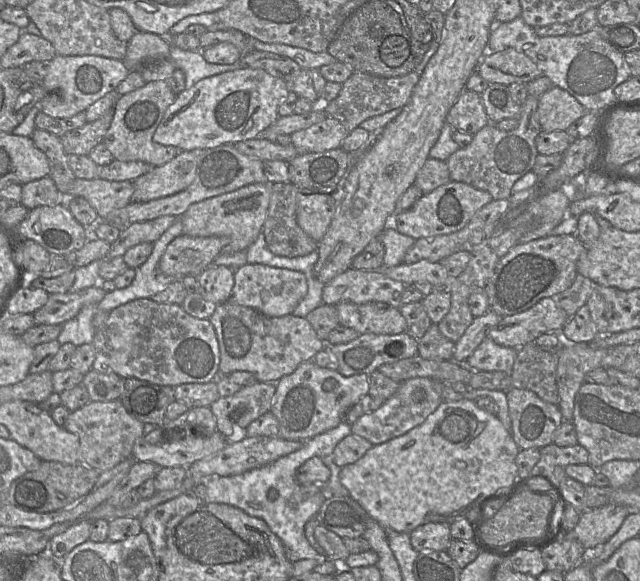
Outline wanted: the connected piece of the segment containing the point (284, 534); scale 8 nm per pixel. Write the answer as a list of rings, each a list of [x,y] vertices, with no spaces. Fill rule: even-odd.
[[[342,421],[337,427],[328,430],[324,433],[314,436],[311,439],[308,439],[304,442],[304,445],[299,450],[292,452],[286,456],[283,456],[276,460],[273,463],[265,465],[260,468],[256,468],[245,473],[233,476],[220,476],[220,475],[211,475],[202,479],[202,483],[206,486],[206,501],[212,503],[224,503],[235,506],[249,515],[262,519],[269,526],[271,531],[276,534],[280,540],[282,541],[285,553],[287,558],[291,561],[303,560],[303,559],[315,559],[320,561],[322,556],[320,555],[309,543],[305,536],[305,524],[317,513],[319,512],[322,503],[324,502],[326,497],[330,496],[340,496],[340,497],[349,497],[349,491],[341,484],[339,480],[339,475],[341,471],[341,467],[336,465],[332,453],[336,447],[336,445],[346,436],[352,434],[351,425],[346,421]],[[312,457],[320,457],[322,458],[325,465],[330,469],[330,477],[329,480],[321,485],[324,488],[324,491],[320,494],[316,494],[301,503],[297,506],[291,506],[291,499],[296,491],[296,489],[300,488],[301,485],[296,480],[296,472],[298,468],[303,465],[308,459]]]

